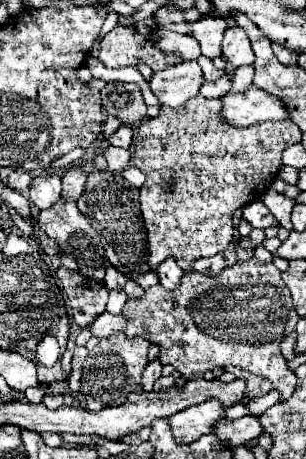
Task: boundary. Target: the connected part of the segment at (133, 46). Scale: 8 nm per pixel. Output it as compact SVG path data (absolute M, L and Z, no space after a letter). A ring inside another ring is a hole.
M115 27L101 41L99 59L105 63L105 67L137 67L139 63L145 63L153 71L185 61L181 53L163 53L155 43L155 31L151 31L151 35L139 35L129 27Z

